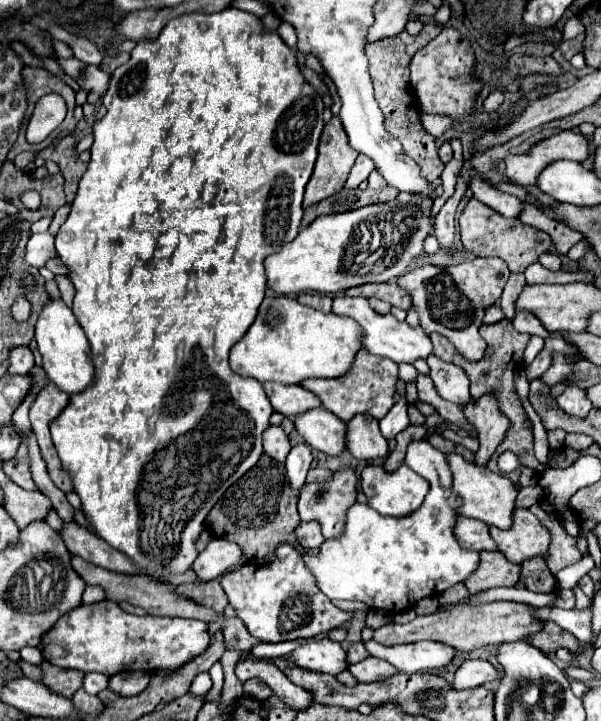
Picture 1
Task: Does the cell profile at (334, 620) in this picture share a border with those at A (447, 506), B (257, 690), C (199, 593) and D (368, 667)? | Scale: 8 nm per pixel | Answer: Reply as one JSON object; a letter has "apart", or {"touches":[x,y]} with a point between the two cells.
{"A":{"touches":[315,578]},"B":"apart","C":{"touches":[224,590]},"D":"apart"}

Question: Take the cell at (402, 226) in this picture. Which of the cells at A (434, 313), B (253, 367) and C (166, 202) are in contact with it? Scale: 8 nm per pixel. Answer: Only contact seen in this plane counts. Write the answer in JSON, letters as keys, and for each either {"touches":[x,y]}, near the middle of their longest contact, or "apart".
{"A":{"touches":[403,273]},"B":{"touches":[286,296]},"C":{"touches":[276,252]}}

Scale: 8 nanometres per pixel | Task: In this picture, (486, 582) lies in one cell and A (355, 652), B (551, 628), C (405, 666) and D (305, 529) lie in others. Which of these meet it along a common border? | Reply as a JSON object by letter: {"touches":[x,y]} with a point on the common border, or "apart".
{"A":"apart","B":"apart","C":"apart","D":"apart"}

